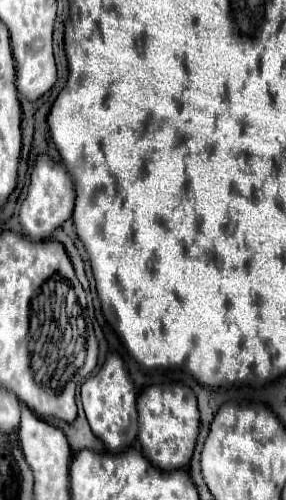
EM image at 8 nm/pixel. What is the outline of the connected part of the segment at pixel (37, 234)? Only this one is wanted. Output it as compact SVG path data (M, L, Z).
M47 152L37 154L31 172L31 184L27 196L19 210L19 220L23 226L23 234L29 240L45 240L51 238L55 228L59 228L67 218L71 218L75 206L75 186L71 184L71 176L63 168L63 164L55 162Z

